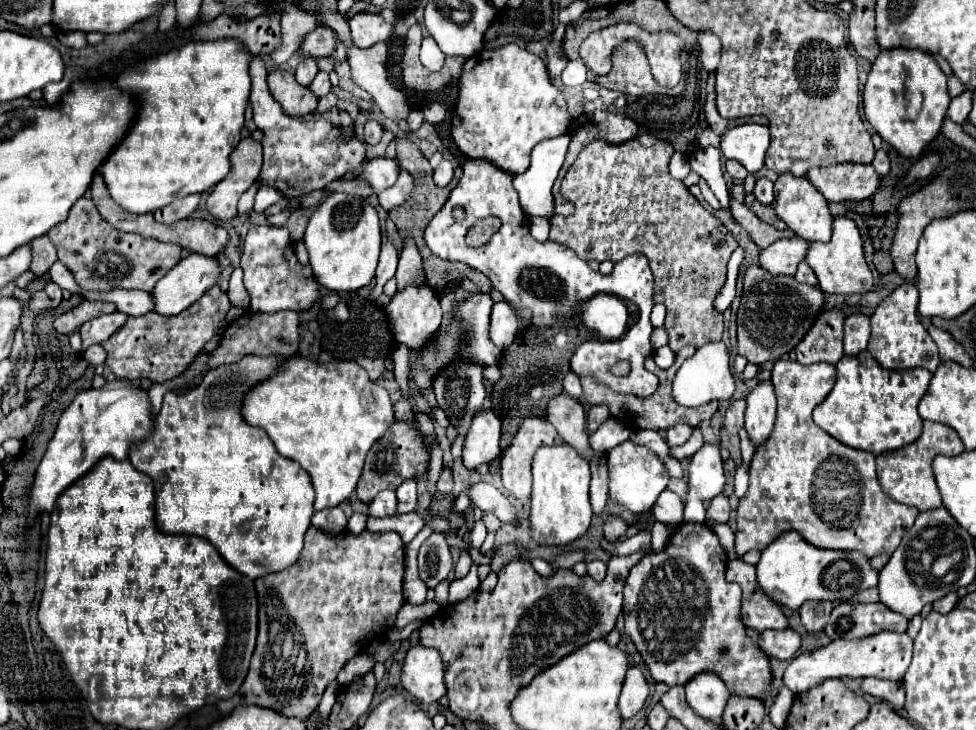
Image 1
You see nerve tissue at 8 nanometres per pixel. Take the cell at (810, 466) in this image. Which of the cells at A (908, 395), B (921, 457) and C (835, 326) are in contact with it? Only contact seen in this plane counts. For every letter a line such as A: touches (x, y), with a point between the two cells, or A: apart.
A: touches (829, 433)
B: touches (886, 493)
C: touches (814, 363)

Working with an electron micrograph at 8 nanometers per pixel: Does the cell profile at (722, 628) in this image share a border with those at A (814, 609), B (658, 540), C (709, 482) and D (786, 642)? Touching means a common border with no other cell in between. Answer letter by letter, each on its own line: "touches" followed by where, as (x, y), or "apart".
A: apart
B: touches (663, 548)
C: touches (693, 522)
D: touches (764, 651)

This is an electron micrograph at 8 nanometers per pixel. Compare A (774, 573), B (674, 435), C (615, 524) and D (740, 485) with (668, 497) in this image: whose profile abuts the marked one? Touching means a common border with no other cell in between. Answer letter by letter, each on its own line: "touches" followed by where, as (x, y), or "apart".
A: apart
B: apart
C: apart
D: apart

